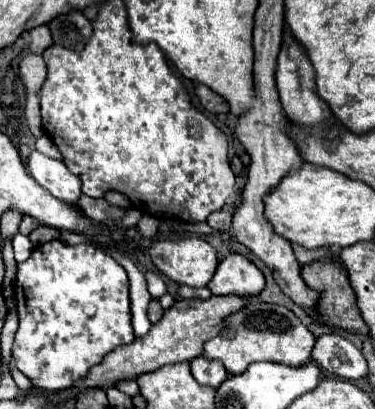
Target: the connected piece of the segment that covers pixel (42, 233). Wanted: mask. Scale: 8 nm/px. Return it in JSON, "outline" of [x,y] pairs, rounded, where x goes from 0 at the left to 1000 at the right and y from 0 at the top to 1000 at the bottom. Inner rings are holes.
{"outline":[[[101,553],[101,562],[91,562],[77,577],[91,601],[109,601],[139,587],[139,582],[160,582],[160,567],[149,567],[139,557],[117,557],[117,553]]]}

